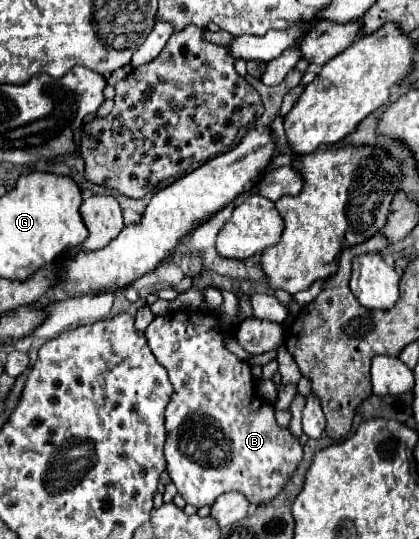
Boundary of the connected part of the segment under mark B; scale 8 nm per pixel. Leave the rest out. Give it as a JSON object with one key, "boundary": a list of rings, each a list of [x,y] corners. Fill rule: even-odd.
{"boundary":[[[169,311],[163,317],[155,317],[149,329],[143,331],[153,355],[167,369],[173,387],[165,409],[167,473],[185,503],[195,507],[213,505],[215,499],[227,491],[241,491],[249,503],[269,503],[285,487],[303,455],[299,441],[285,427],[277,425],[275,407],[255,395],[249,365],[227,351],[225,341],[231,335],[229,329],[231,327],[225,327],[215,313]]]}

